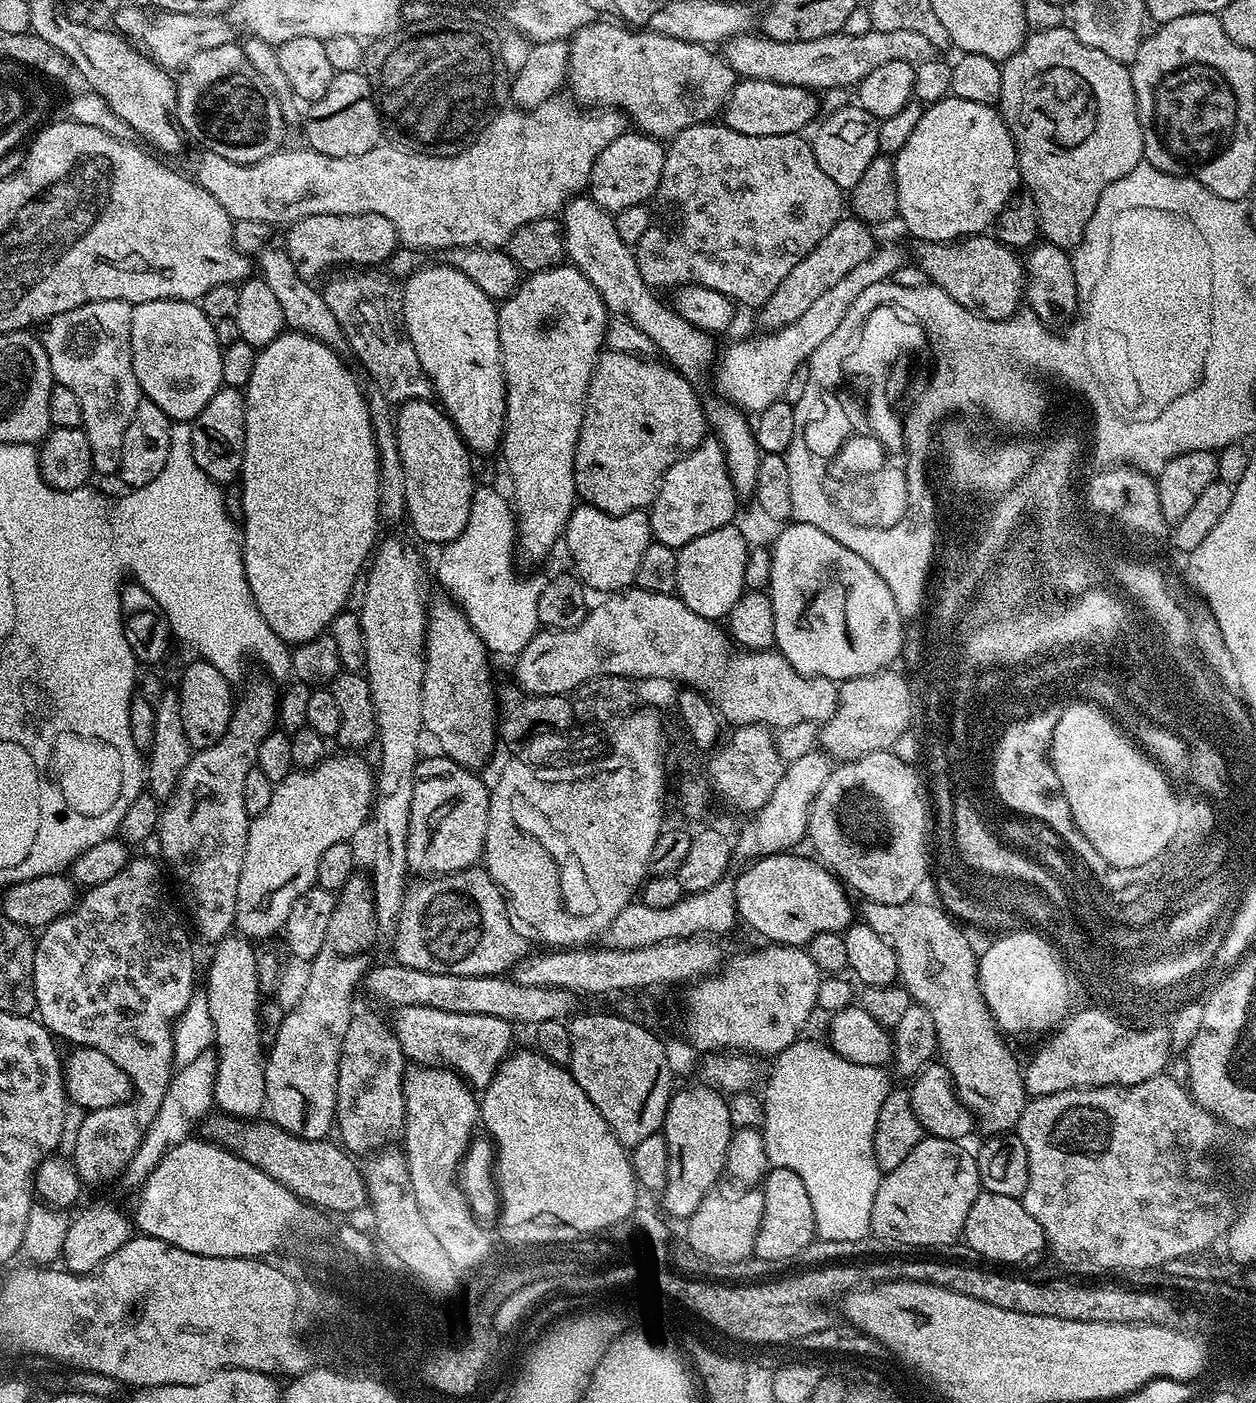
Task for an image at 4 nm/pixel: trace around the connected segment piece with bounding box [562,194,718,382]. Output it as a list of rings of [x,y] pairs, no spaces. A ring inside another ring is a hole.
[[[591,195],[573,196],[562,209],[562,227],[567,259],[590,281],[594,290],[598,290],[609,313],[616,315],[617,312],[629,325],[652,339],[663,359],[687,380],[699,382],[708,371],[713,371],[718,360],[718,349],[712,341],[715,339],[686,322],[686,318],[679,316],[669,305],[667,308],[656,297],[659,295],[648,287],[636,265],[635,251],[618,238],[613,213],[599,208]]]

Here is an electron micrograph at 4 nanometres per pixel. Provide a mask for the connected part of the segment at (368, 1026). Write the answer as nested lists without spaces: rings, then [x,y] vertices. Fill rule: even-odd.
[[[372,1012],[353,1015],[339,1062],[336,1106],[339,1139],[349,1153],[367,1155],[401,1137],[405,1122],[405,1071],[406,1057],[391,1025]]]

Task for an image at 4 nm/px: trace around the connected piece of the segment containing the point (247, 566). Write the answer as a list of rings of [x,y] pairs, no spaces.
[[[291,330],[285,331],[284,335],[257,351],[254,374],[250,374],[250,382],[244,397],[244,407],[246,408],[246,446],[244,447],[244,470],[242,473],[244,573],[258,610],[266,618],[266,622],[272,627],[274,634],[278,634],[280,639],[289,646],[304,644],[316,636],[325,635],[329,631],[332,619],[339,612],[345,611],[354,582],[365,571],[366,565],[377,547],[378,535],[376,536],[376,531],[382,528],[380,491],[378,490],[380,459],[368,409],[368,397],[365,389],[360,389],[355,374],[344,365],[344,360],[340,356],[343,355],[337,349],[326,346],[312,336]]]

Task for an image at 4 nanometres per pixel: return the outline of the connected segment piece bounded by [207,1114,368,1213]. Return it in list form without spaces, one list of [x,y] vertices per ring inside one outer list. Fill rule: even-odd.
[[[217,1115],[207,1121],[208,1136],[216,1144],[264,1171],[298,1197],[331,1213],[354,1212],[367,1205],[368,1192],[363,1171],[339,1143],[331,1144],[328,1138],[301,1139],[273,1122],[258,1124],[260,1122],[245,1122],[229,1115]]]

